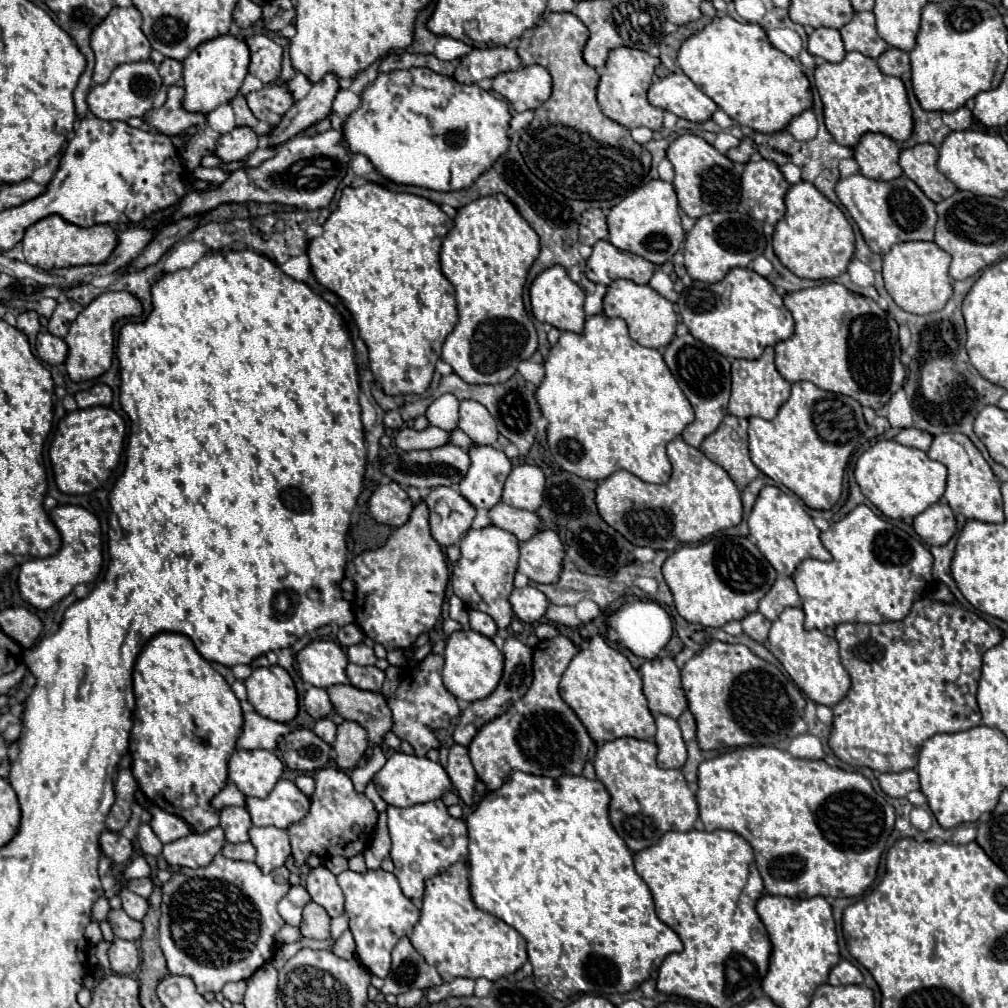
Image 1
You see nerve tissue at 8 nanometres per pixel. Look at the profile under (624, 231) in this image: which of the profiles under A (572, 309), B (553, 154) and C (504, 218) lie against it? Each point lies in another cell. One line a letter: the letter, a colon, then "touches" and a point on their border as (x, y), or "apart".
A: apart
B: touches (635, 189)
C: apart

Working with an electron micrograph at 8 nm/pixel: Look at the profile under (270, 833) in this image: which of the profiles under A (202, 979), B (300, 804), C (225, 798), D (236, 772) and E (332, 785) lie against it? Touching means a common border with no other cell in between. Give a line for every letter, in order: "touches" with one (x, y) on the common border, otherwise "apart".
A: touches (270, 871)
B: touches (269, 825)
C: apart
D: apart
E: touches (289, 843)

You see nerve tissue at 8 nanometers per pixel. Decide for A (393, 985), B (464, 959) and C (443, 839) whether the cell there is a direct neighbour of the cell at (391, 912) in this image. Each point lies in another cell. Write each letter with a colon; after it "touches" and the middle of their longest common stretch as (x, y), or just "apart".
A: touches (390, 955)
B: touches (417, 922)
C: touches (401, 888)

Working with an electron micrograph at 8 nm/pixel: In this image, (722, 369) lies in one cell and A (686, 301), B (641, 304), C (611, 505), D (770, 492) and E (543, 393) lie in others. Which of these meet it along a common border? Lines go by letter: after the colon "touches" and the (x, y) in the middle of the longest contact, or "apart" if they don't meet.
A: touches (709, 346)
B: touches (668, 343)
C: touches (688, 443)
D: apart
E: touches (680, 391)

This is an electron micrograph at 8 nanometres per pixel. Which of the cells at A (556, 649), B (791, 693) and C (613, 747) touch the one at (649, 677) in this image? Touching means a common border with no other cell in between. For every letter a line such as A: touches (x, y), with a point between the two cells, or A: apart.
A: apart
B: touches (683, 688)
C: apart

